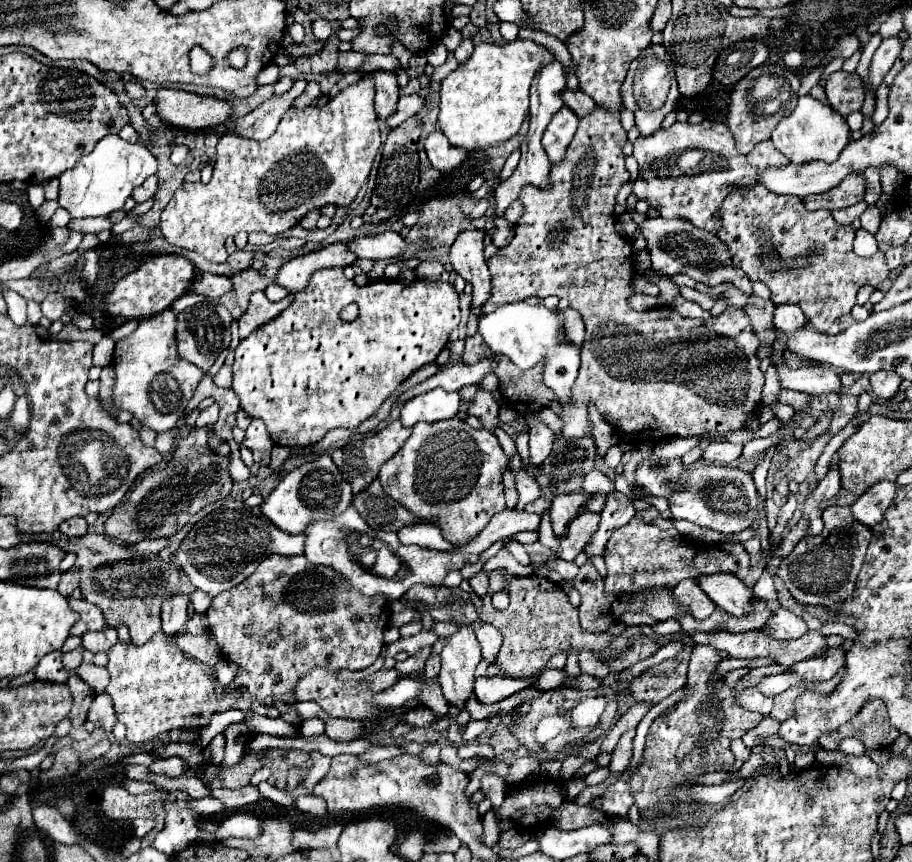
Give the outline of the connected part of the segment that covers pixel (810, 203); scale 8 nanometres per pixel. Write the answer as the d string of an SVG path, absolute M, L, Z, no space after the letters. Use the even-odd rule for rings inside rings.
M862 173L858 175L848 175L848 179L844 179L844 183L840 183L838 187L834 187L832 191L826 191L822 195L810 195L804 199L804 205L808 209L846 209L856 205L858 201L864 199L864 191L866 191L866 179Z

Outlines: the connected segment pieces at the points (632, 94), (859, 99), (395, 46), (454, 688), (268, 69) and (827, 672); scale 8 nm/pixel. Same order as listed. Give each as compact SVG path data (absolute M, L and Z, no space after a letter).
M650 45L646 51L640 53L638 59L630 63L628 75L620 87L620 95L624 107L634 113L640 135L652 135L652 131L656 131L662 125L664 117L676 109L680 93L674 77L674 67L662 45Z
M836 71L830 73L824 85L828 103L832 105L832 109L842 115L844 119L852 113L852 111L860 111L862 103L864 103L864 91L862 91L862 83L860 77L856 73L848 75L844 71Z
M394 41L392 44L391 54L393 54L400 61L404 70L407 71L409 69L409 60L412 54L404 48L401 43Z
M460 625L454 635L442 637L442 643L442 669L438 681L446 701L462 709L466 697L474 689L474 669L480 663L480 645L468 625Z
M270 63L266 65L258 75L256 75L256 85L266 85L266 83L276 83L280 77L280 67Z
M836 647L836 649L830 649L824 657L810 657L792 665L790 671L800 675L800 679L814 683L814 681L832 679L840 667L842 667L842 651L840 647Z

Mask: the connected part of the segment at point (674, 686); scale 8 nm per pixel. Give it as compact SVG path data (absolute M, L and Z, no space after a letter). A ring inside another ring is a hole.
M684 643L682 651L674 657L678 661L676 671L672 673L662 673L662 675L652 675L652 673L642 673L630 683L630 695L636 701L648 701L652 705L660 703L674 691L684 687L686 679L686 659L690 659L692 649Z

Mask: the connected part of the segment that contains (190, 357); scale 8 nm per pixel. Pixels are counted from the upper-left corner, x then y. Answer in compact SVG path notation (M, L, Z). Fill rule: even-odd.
M204 301L198 303L182 313L178 313L178 353L182 359L194 363L200 367L204 373L214 365L216 357L230 345L230 325L232 325L232 315L222 303L212 303Z

